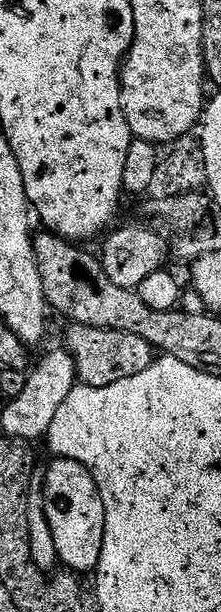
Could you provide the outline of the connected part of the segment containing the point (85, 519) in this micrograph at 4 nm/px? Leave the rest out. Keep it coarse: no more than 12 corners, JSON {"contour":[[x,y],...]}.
{"contour":[[53,457],[43,470],[57,560],[92,574],[105,508],[87,467]]}

